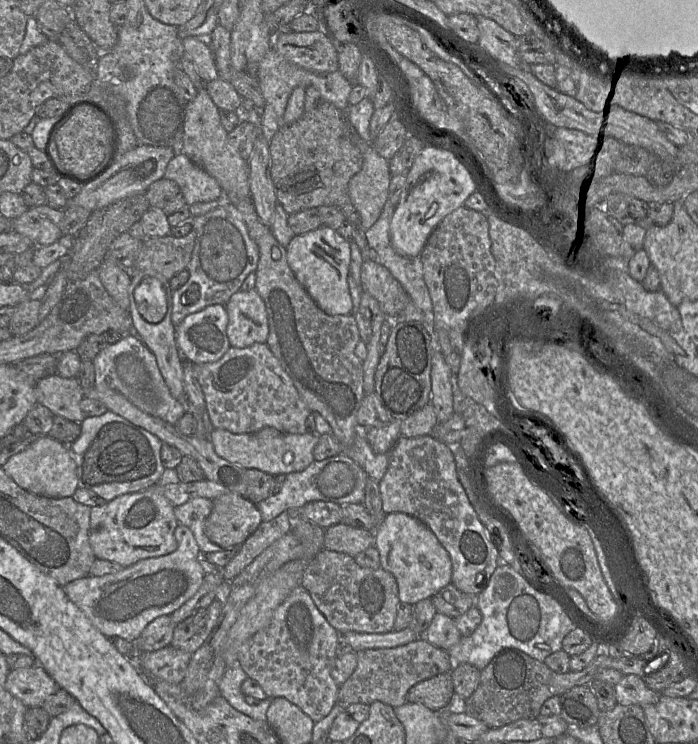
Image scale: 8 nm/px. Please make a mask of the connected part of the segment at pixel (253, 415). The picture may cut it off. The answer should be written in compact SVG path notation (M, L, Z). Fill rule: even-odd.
M266 343L246 348L230 346L218 361L194 364L193 369L214 428L233 434L255 433L266 427L290 434L307 432L305 421L312 412Z

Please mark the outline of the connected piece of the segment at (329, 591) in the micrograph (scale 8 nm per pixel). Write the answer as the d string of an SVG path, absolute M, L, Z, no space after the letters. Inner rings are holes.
M324 548L307 562L301 586L339 634L393 631L400 603L398 585L395 577L381 567L363 568L351 556Z

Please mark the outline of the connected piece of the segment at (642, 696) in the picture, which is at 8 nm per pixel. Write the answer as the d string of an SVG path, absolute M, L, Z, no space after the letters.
M627 674L614 686L616 699L622 705L655 704L659 701L661 693L650 689L642 676Z

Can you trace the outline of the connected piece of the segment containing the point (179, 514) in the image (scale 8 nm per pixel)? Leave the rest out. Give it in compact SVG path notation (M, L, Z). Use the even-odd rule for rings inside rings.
M202 497L192 498L183 505L174 508L178 524L184 525L192 531L202 555L223 550L211 542L205 534L205 520L212 509L213 501Z

